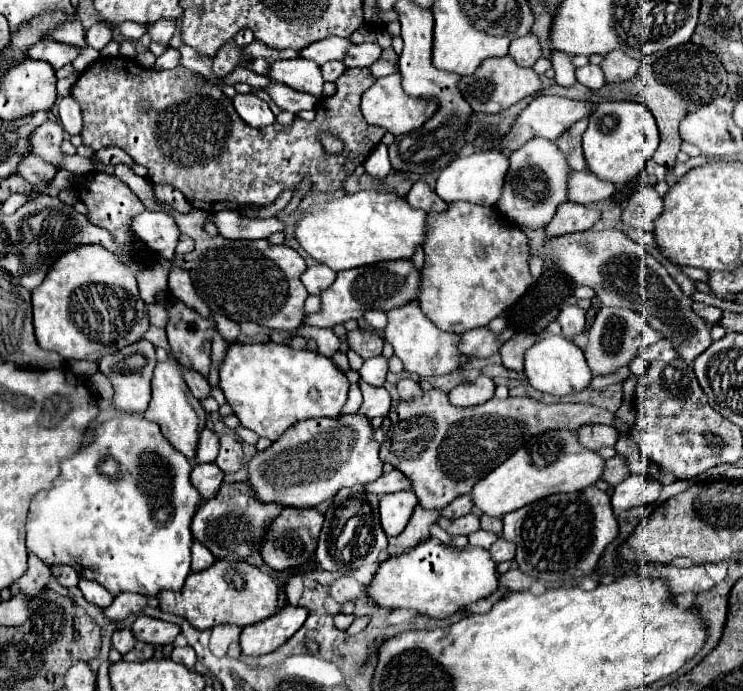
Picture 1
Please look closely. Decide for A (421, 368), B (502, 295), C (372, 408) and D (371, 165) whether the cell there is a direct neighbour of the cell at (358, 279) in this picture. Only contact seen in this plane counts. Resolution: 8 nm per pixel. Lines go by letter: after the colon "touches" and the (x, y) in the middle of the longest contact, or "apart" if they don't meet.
A: touches (402, 306)
B: touches (420, 284)
C: apart
D: apart

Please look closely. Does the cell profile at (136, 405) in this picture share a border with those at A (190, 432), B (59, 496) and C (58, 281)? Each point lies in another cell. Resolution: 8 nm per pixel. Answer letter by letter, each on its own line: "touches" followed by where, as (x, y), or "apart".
A: touches (150, 388)
B: touches (131, 413)
C: touches (121, 348)

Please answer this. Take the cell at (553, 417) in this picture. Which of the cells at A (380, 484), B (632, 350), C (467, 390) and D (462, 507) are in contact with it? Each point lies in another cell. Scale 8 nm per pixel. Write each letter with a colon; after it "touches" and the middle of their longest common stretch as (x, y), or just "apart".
A: touches (405, 476)
B: apart
C: touches (467, 406)
D: touches (453, 499)

